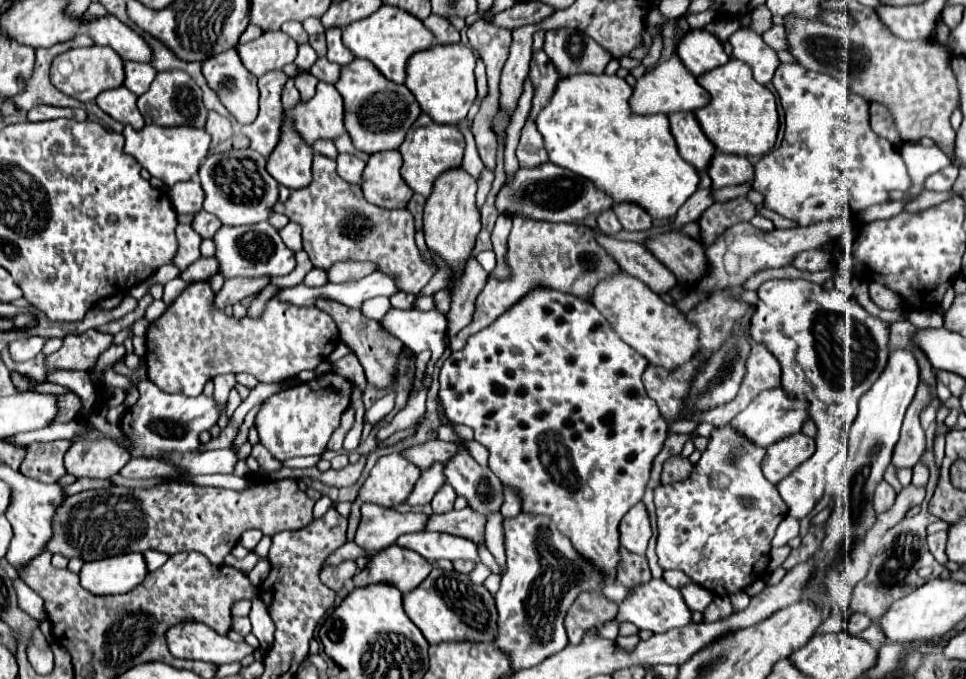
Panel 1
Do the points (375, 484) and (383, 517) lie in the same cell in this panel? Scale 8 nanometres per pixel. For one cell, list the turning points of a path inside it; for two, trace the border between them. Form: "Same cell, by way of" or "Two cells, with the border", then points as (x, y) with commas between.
Two cells, with the border (355, 541), (355, 534), (357, 534), (357, 528), (361, 522), (362, 503), (372, 502), (385, 508), (399, 509)

